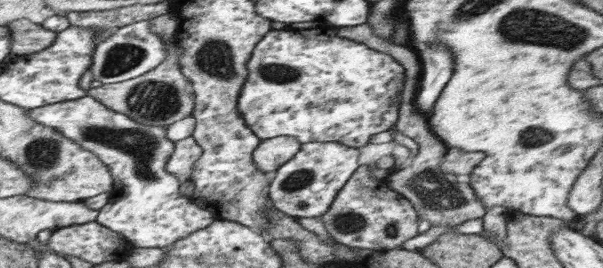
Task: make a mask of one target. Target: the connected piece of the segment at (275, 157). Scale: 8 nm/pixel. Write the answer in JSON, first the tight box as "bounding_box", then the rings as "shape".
{"bounding_box":[253,135,301,173],"shape":[[[286,135],[261,140],[261,145],[253,153],[254,162],[257,163],[258,169],[270,173],[289,163],[301,151],[301,147],[300,140]]]}

